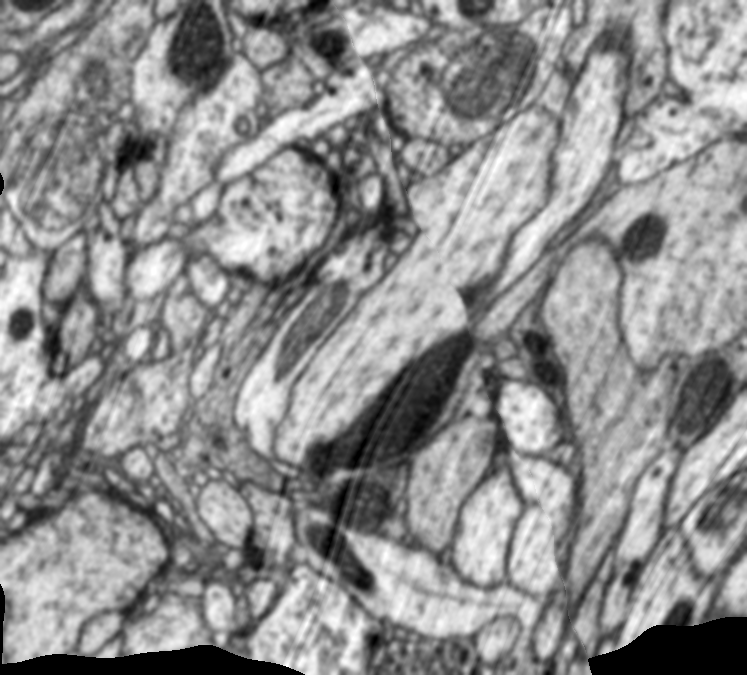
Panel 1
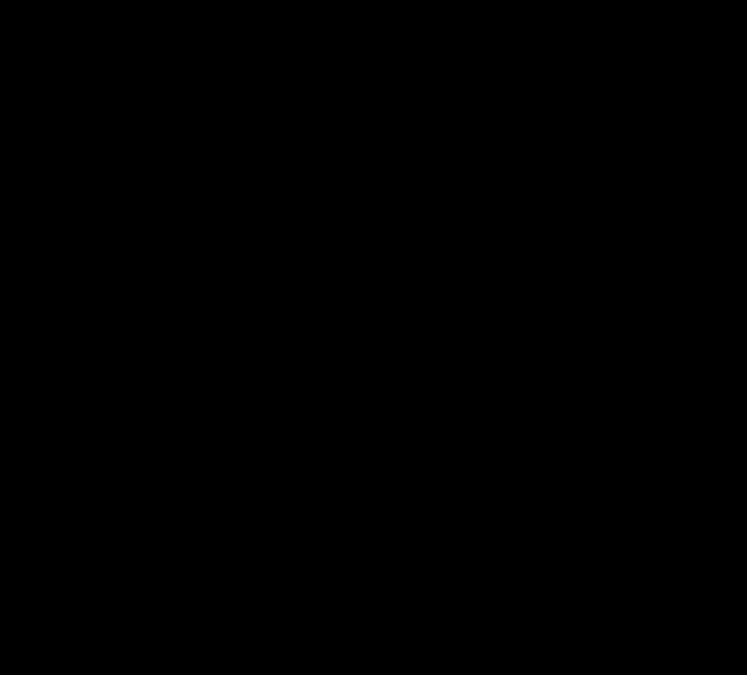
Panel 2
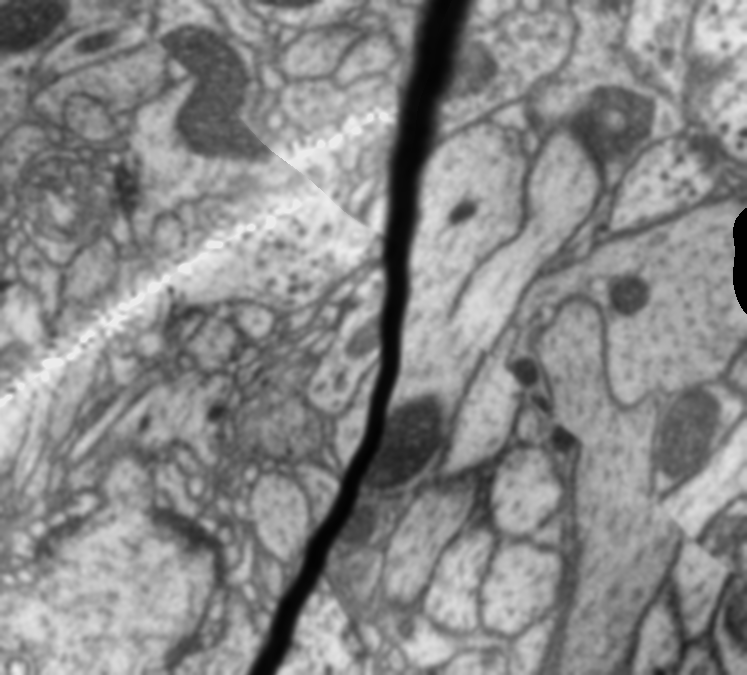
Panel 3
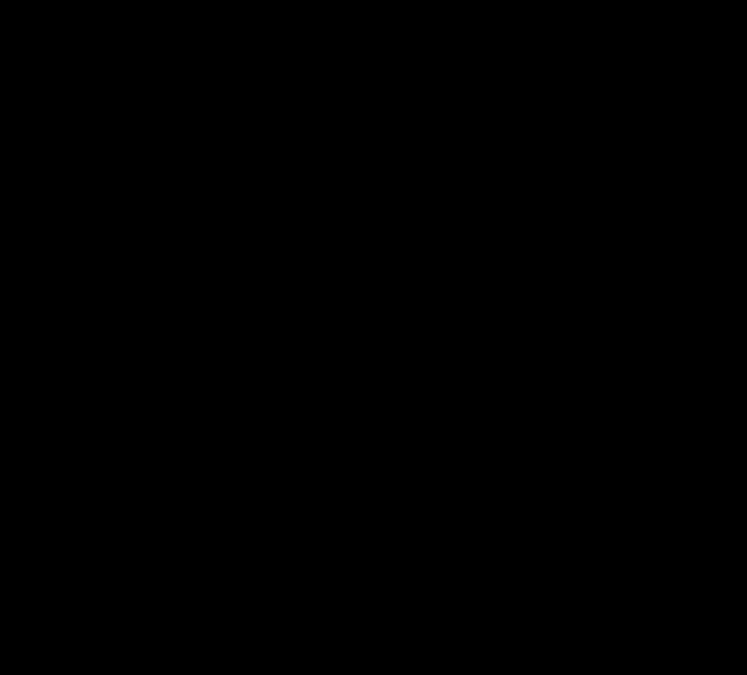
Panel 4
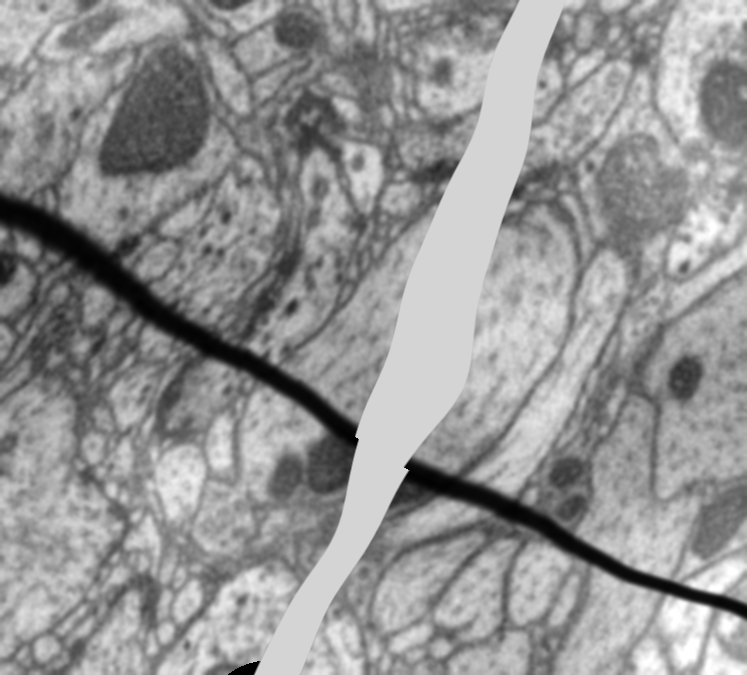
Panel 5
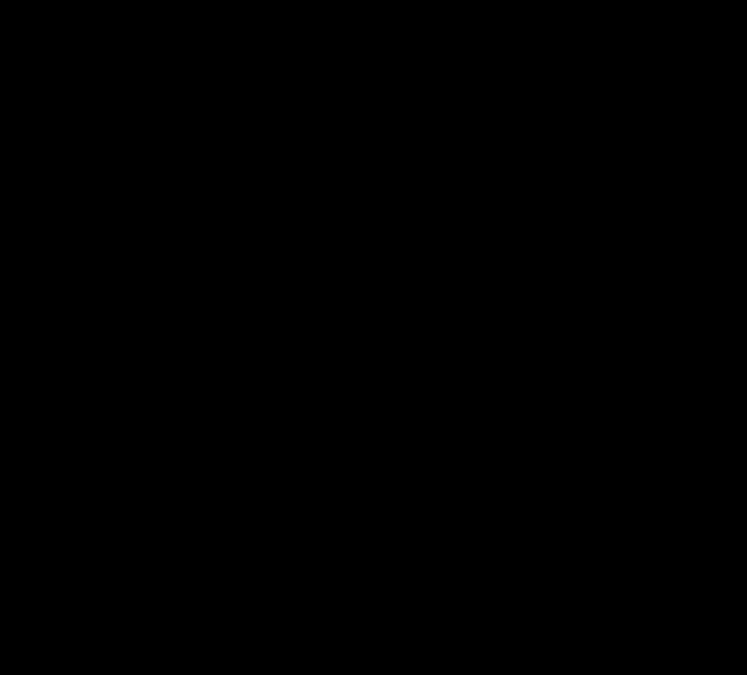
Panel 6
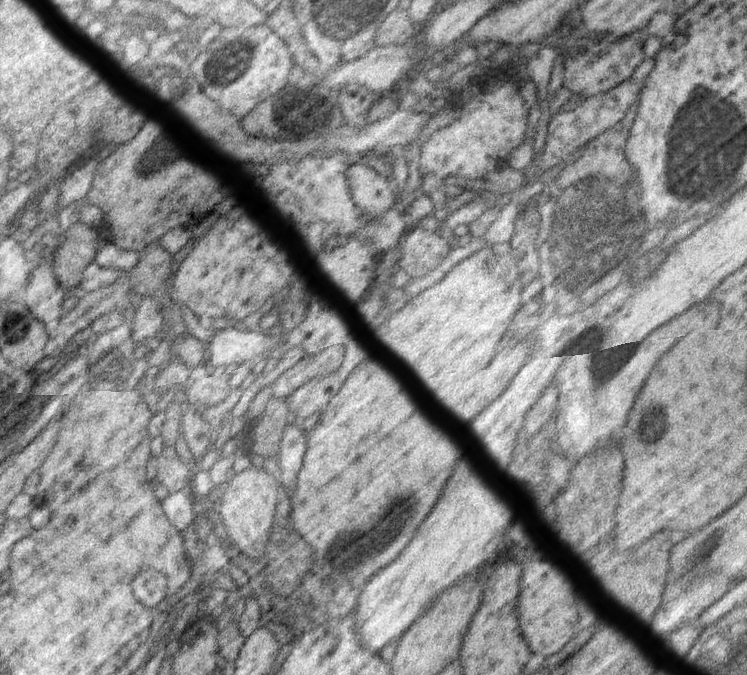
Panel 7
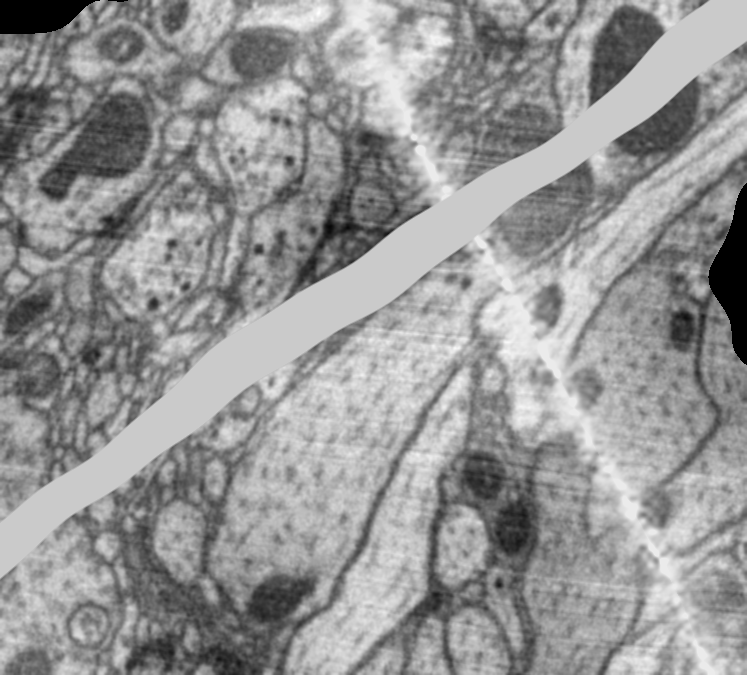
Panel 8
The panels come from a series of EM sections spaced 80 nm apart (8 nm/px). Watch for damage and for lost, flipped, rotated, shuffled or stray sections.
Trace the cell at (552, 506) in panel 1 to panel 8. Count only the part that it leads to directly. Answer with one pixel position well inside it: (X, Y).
(480, 655)

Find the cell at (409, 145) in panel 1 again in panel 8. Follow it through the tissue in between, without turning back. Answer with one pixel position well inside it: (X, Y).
(371, 205)

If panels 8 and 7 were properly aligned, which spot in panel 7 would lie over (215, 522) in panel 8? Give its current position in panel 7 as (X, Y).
(288, 483)

